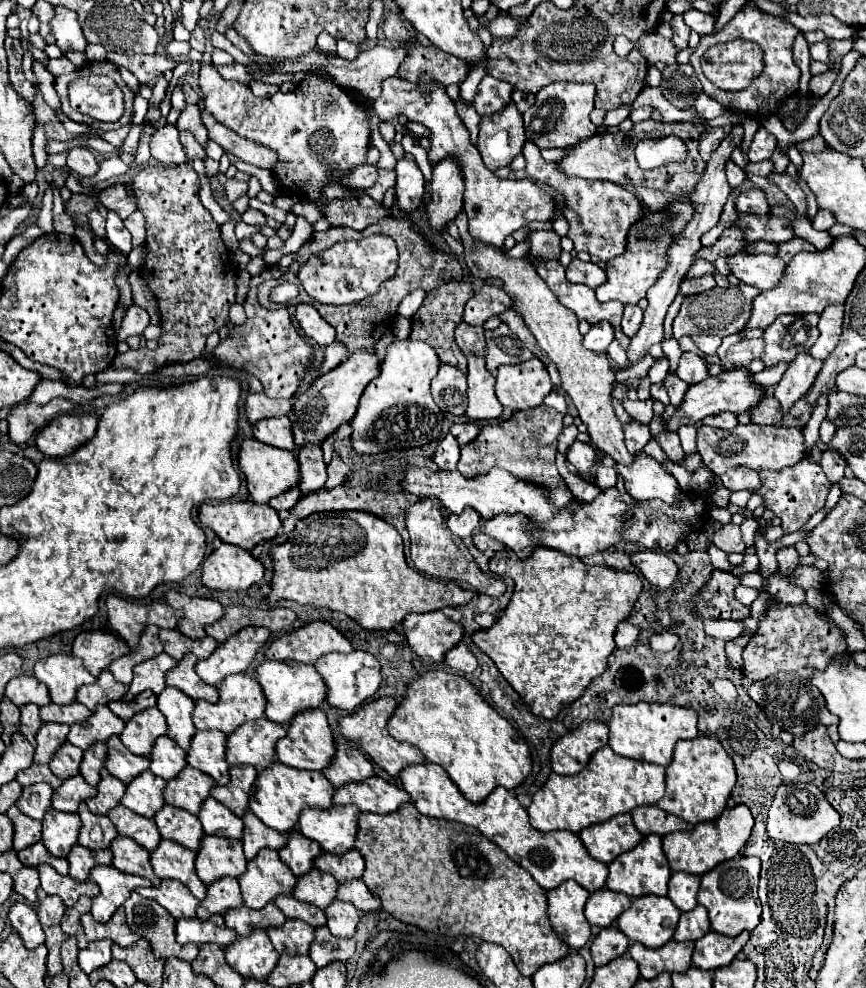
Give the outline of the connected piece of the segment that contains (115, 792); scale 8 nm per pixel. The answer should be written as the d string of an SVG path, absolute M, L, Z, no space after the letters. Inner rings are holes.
M102 768L102 780L98 784L98 794L96 798L86 800L86 806L90 808L92 814L106 816L114 806L120 804L124 792L126 792L126 784L122 784L106 768Z

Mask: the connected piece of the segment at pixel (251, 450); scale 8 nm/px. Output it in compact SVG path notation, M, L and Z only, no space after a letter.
M246 438L240 444L238 450L238 466L242 470L242 474L246 476L246 486L248 486L248 494L250 500L256 504L268 504L270 498L286 492L290 486L298 486L298 458L282 448L274 448L268 444L262 444L254 438Z

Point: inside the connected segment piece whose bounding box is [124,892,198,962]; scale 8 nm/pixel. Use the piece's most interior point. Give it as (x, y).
(152, 922)

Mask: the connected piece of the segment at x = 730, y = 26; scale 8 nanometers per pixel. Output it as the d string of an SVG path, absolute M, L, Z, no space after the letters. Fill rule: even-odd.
M748 2L748 6L744 10L740 10L724 28L722 32L718 34L710 34L710 36L702 36L698 48L692 52L692 58L690 58L690 64L696 72L696 76L700 78L702 82L702 88L708 96L712 96L718 104L722 104L726 110L730 112L742 112L742 114L750 114L750 116L770 116L776 112L776 108L782 106L782 102L796 94L798 92L798 80L800 80L800 68L794 64L792 47L796 36L798 36L798 28L792 26L790 22L784 22L780 20L778 16L768 16L768 14L762 14L752 2ZM730 40L750 40L750 42L756 42L762 46L764 50L764 62L766 62L766 68L762 72L760 78L756 78L750 88L742 90L742 92L726 92L726 90L720 90L718 86L714 86L704 74L702 74L702 68L700 68L700 58L702 54L714 46L714 44L722 44L722 42L730 42Z

